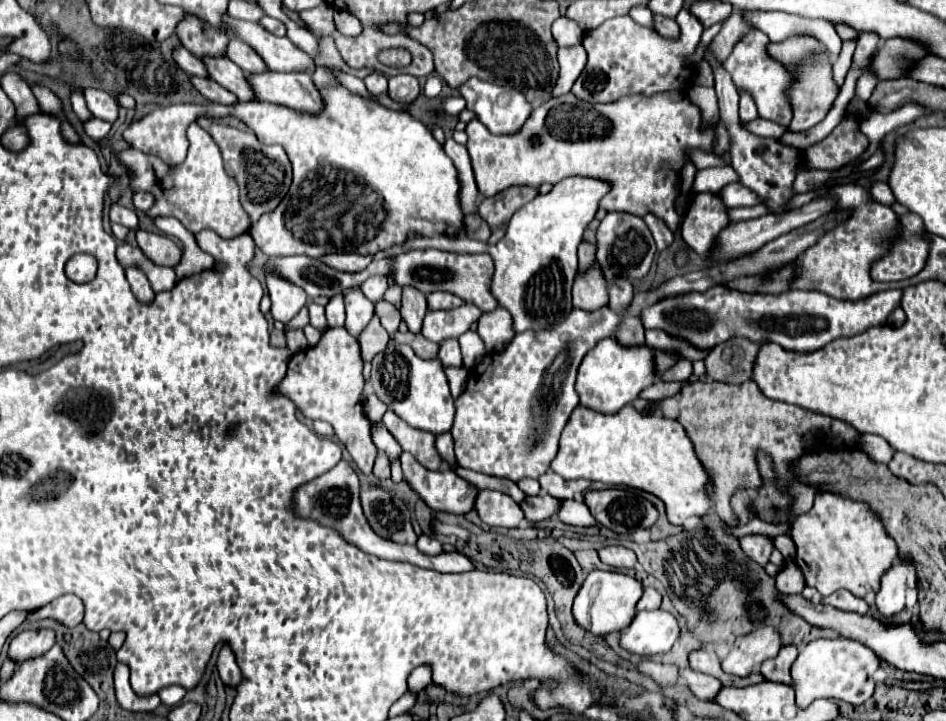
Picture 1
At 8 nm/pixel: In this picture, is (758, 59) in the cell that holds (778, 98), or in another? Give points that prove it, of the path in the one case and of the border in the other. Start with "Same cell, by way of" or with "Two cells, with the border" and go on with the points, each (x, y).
Same cell, by way of (769, 86), (763, 79)

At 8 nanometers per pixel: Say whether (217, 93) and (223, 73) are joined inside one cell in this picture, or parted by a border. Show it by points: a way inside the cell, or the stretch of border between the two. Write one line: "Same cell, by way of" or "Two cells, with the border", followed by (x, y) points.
Two cells, with the border (210, 79), (213, 79), (222, 87), (234, 93), (238, 97), (239, 102)

